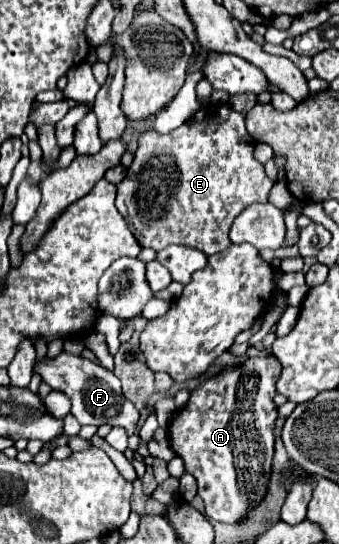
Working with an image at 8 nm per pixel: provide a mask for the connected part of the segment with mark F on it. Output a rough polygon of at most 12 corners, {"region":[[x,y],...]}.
{"region":[[60,353],[36,365],[66,393],[82,425],[136,431],[138,409],[118,377]]}

